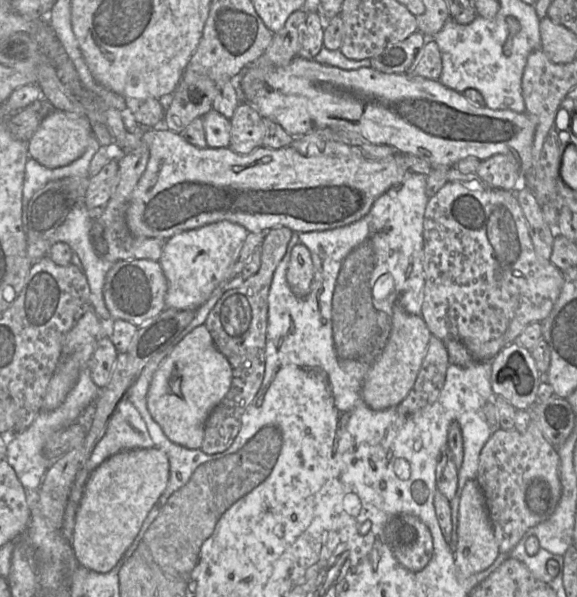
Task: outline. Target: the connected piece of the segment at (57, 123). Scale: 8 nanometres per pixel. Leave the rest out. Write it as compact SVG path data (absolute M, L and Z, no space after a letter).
M53 110L42 120L38 130L28 142L29 156L48 168L63 167L84 154L92 136L94 136L92 126L87 117Z

